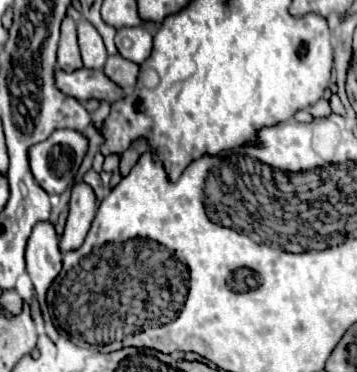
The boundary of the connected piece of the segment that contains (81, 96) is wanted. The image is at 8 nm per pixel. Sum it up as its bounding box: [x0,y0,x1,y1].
[57,68,125,104]

